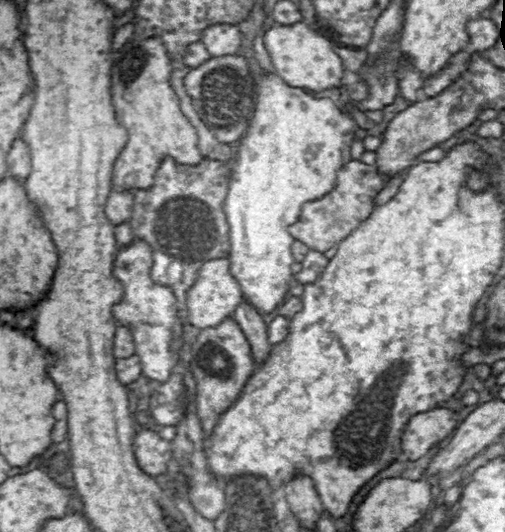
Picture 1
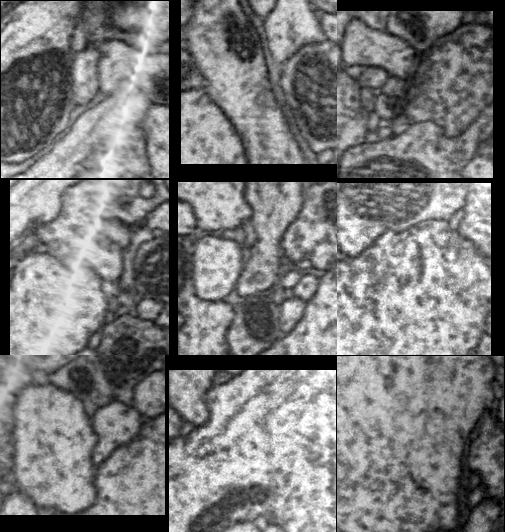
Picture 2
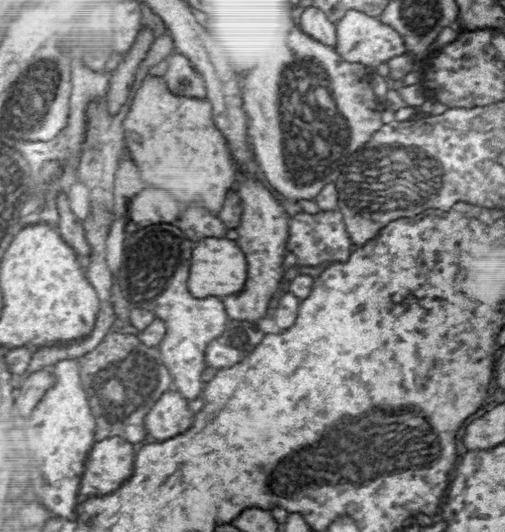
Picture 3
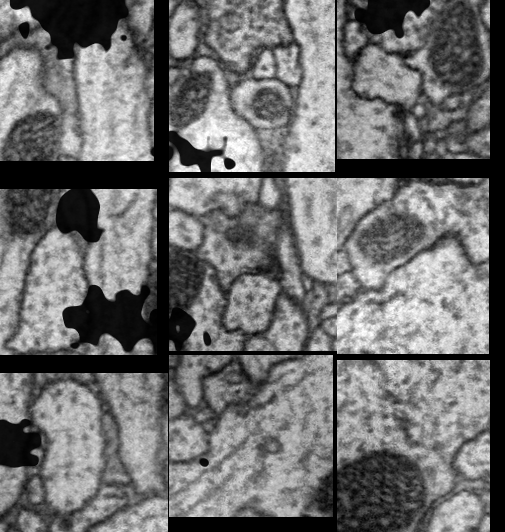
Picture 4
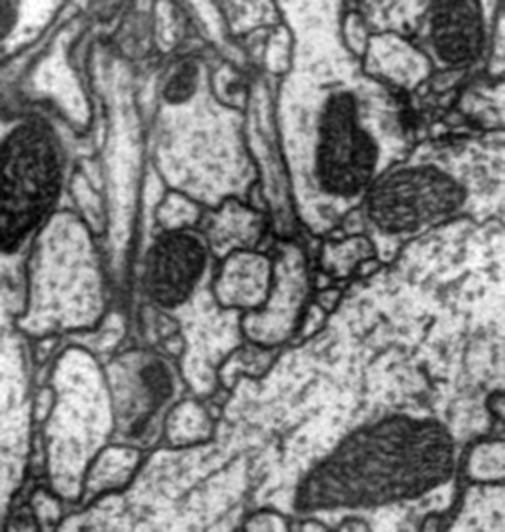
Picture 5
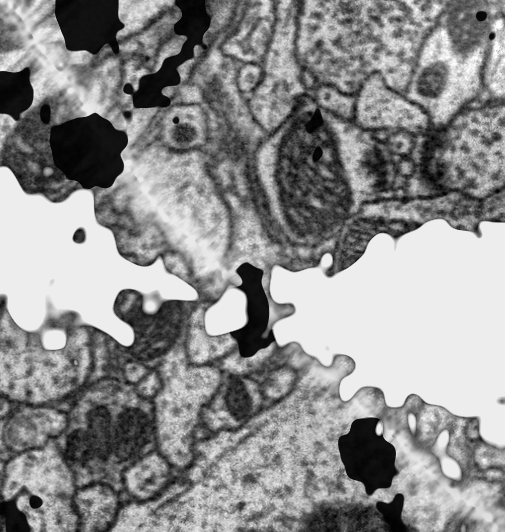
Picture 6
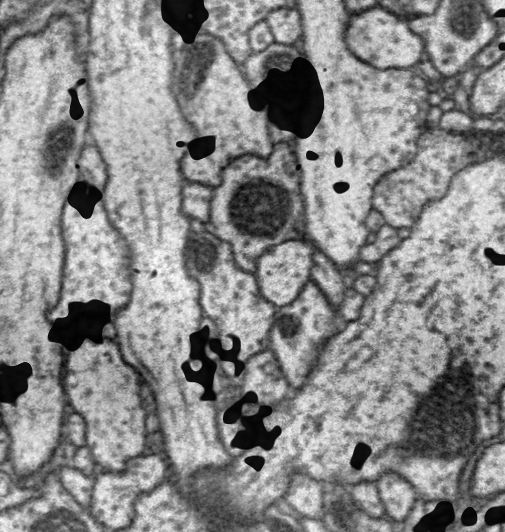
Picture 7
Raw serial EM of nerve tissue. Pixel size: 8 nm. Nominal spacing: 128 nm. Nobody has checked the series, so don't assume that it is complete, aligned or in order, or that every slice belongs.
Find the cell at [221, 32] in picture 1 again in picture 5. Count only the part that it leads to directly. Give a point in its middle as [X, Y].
[276, 59]

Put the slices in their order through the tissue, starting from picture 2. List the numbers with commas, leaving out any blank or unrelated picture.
2, 6, 3, 5, 4, 7, 1

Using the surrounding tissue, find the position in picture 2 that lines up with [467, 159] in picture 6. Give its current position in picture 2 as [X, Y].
[451, 84]

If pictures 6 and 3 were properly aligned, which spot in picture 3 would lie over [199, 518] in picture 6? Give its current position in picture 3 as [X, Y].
[224, 457]

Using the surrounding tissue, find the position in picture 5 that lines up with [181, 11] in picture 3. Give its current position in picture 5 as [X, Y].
[219, 23]

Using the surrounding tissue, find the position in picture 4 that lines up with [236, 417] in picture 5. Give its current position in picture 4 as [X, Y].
[228, 432]

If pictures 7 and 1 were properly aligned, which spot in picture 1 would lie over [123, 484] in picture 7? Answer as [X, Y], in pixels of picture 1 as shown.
[34, 497]

